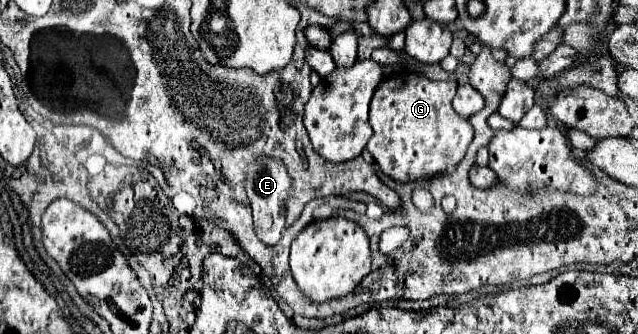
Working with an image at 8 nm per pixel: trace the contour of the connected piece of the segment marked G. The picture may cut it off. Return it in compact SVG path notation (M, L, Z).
M411 71L387 75L377 85L369 111L373 135L367 151L385 175L397 181L427 179L447 171L465 157L473 139L473 127L469 119L453 111L451 99L455 91L457 81L431 81Z

